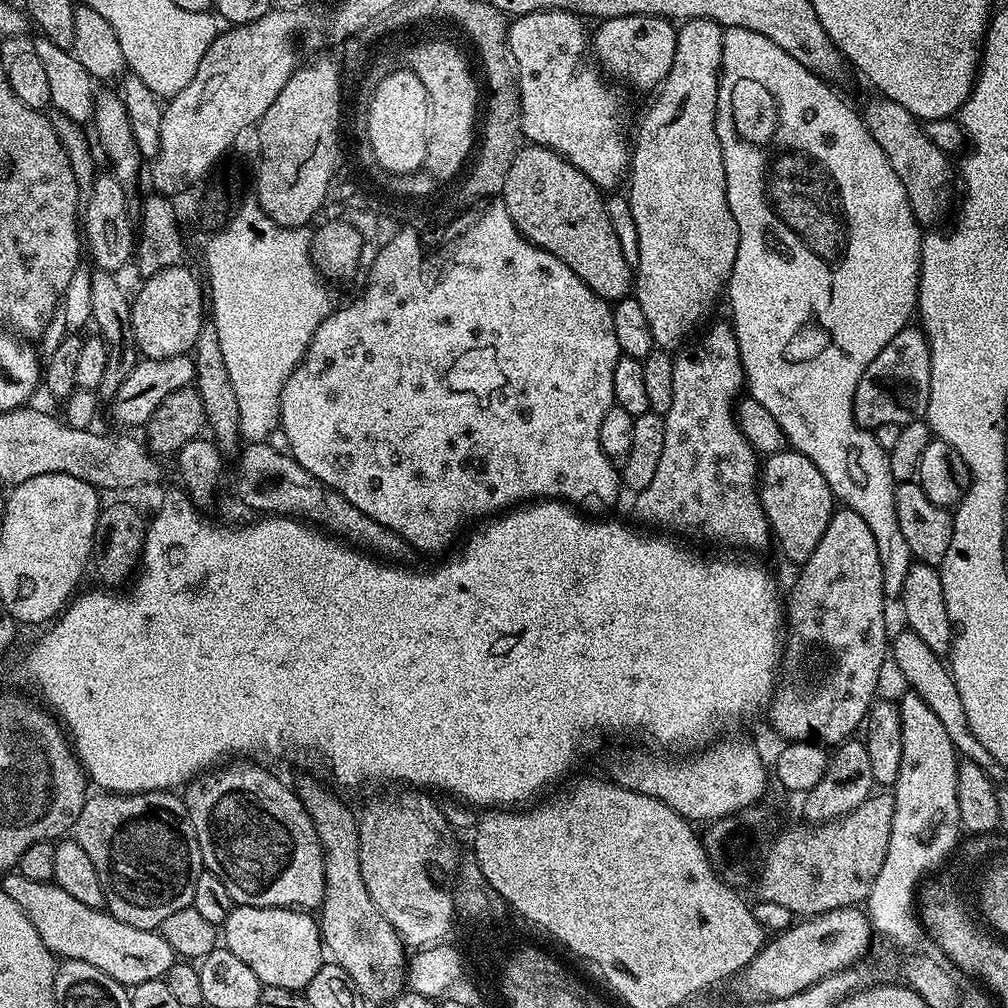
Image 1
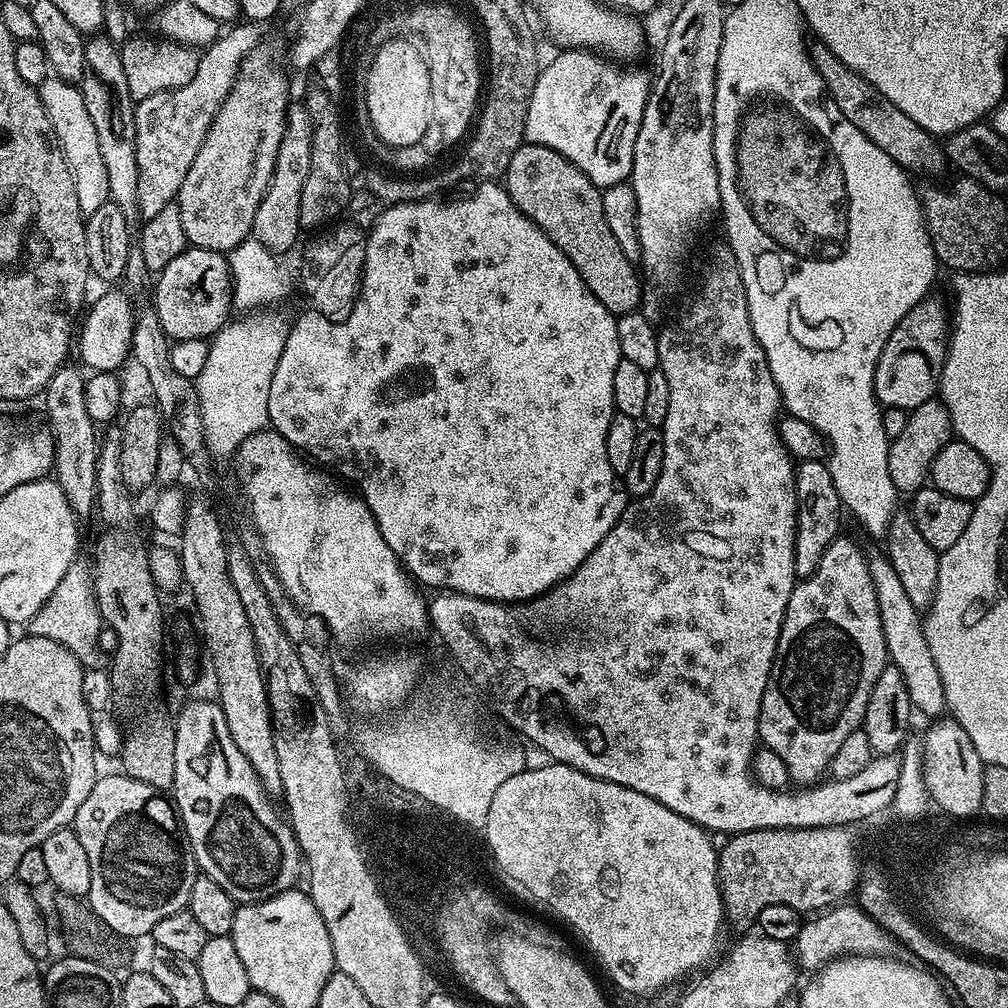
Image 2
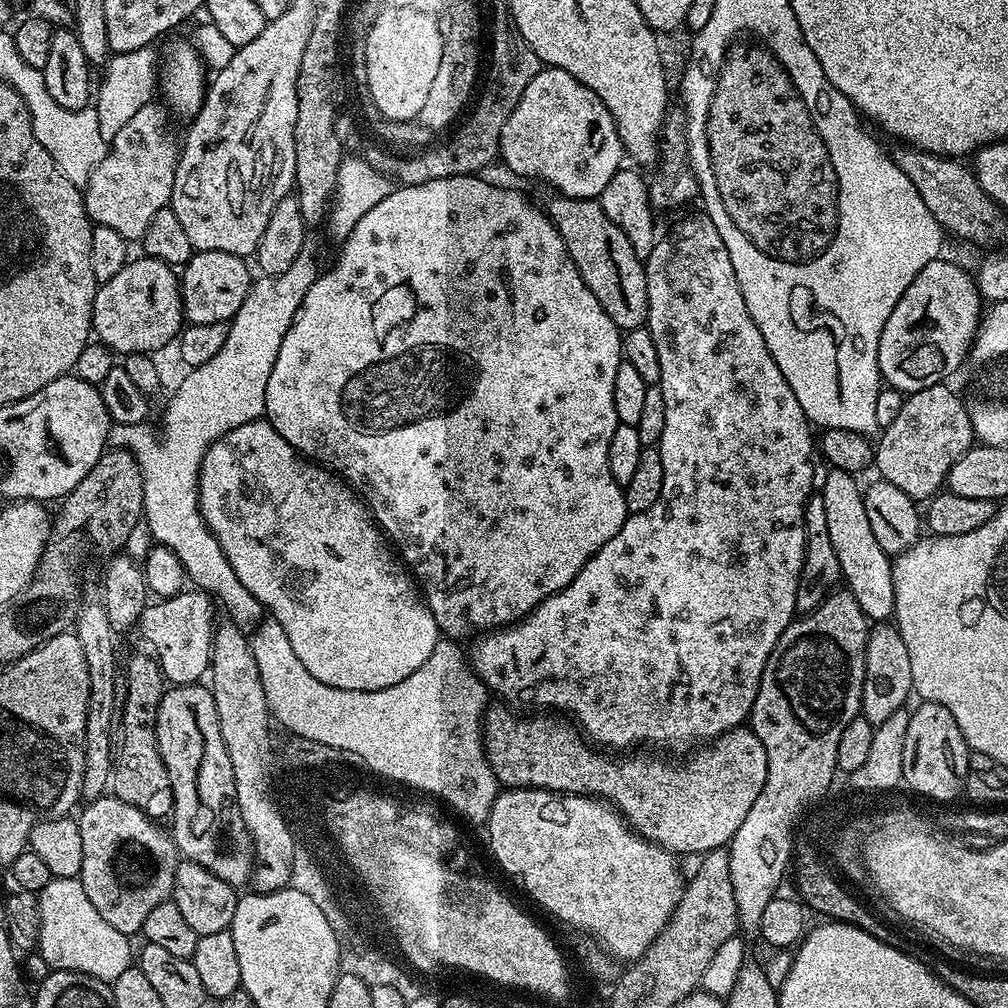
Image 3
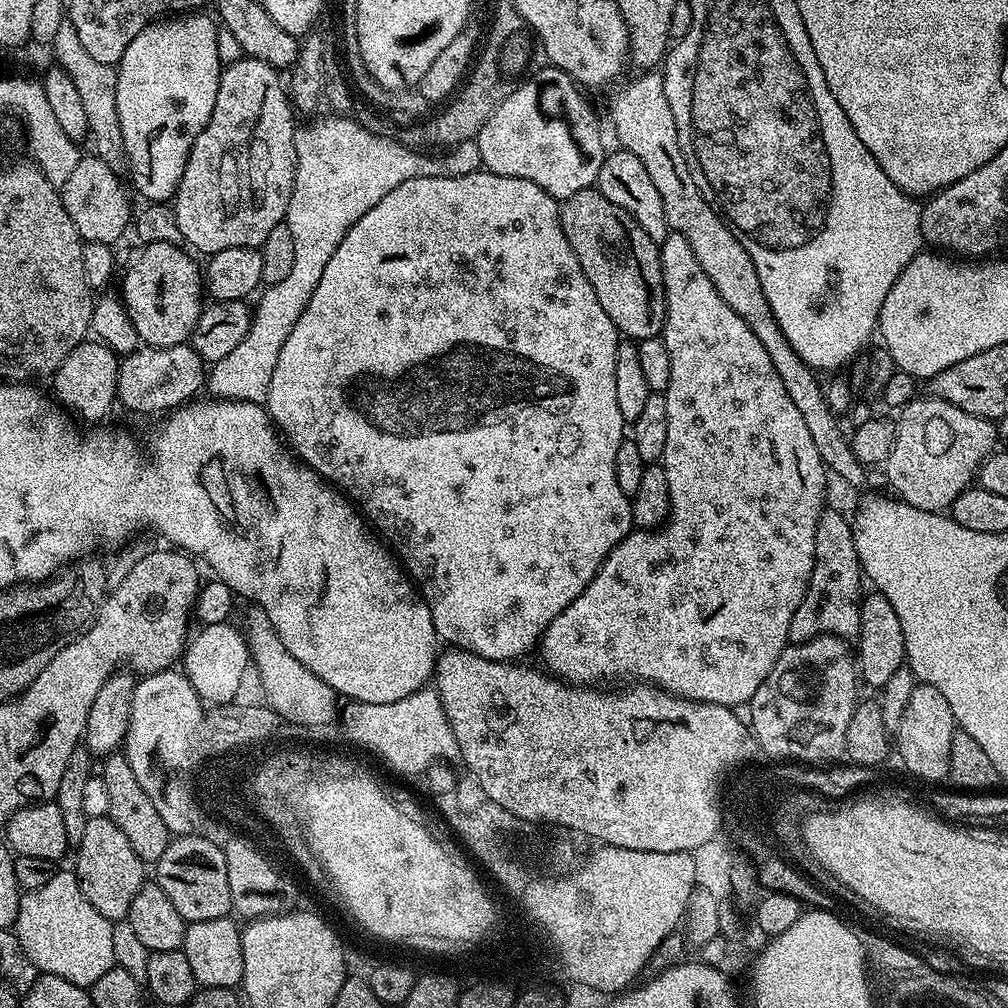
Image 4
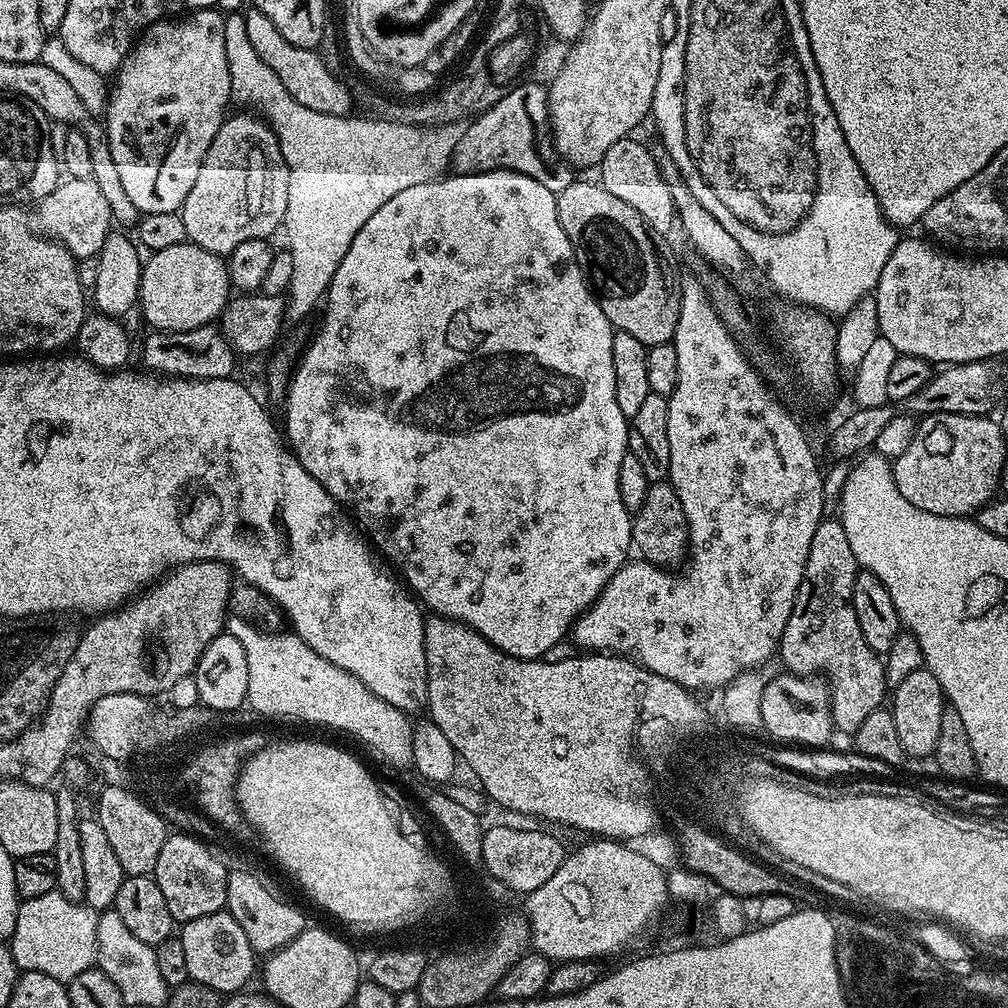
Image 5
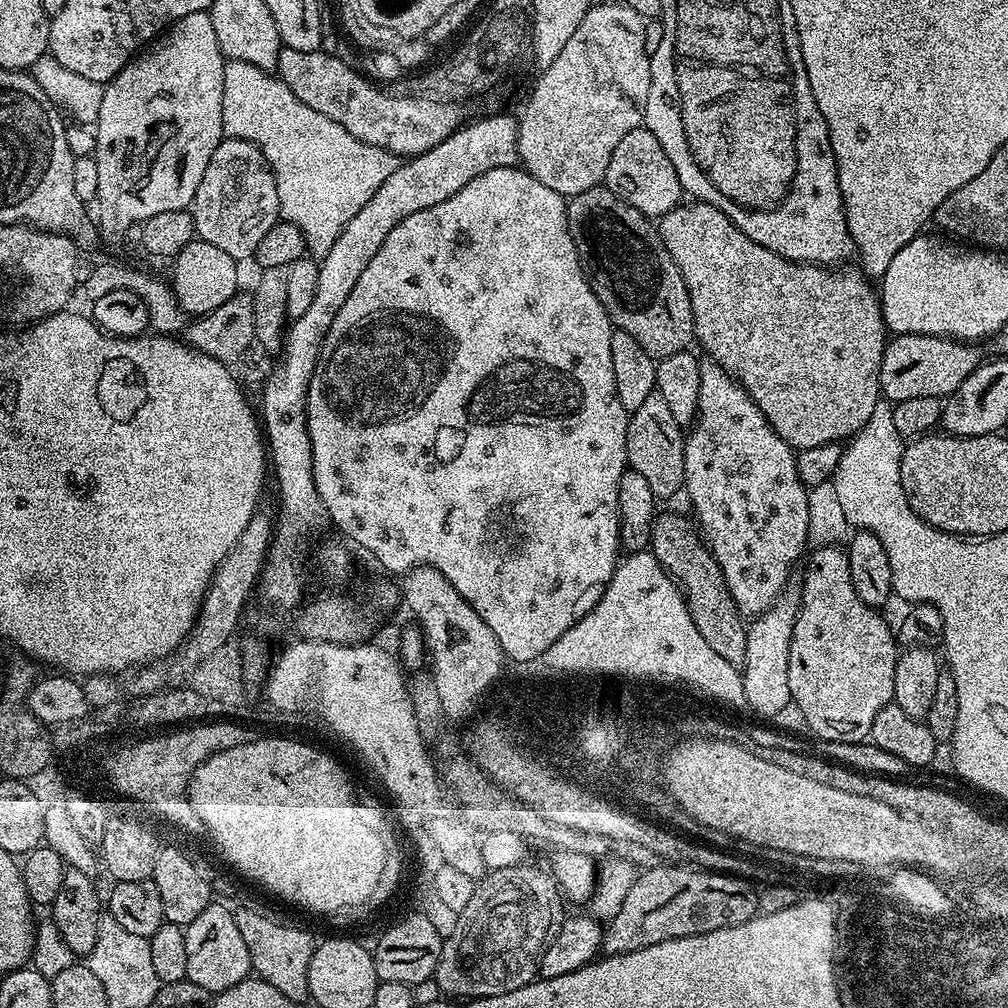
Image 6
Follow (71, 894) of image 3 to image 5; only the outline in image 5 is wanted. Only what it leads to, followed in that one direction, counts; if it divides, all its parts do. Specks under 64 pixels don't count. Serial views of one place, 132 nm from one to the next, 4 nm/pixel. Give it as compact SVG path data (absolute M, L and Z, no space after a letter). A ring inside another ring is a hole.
M59 891L20 903L10 947L19 971L44 973L67 984L96 962L97 913Z

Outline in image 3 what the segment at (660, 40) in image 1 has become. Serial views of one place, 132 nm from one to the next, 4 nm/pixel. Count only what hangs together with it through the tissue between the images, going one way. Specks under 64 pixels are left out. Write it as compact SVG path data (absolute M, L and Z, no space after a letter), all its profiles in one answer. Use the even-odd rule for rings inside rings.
M541 67L539 74L524 87L524 92L520 96L520 101L514 106L514 110L510 114L510 118L506 118L506 126L502 126L502 134L500 135L500 154L499 159L504 160L504 164L516 176L533 176L536 180L545 180L552 188L557 188L560 196L568 196L572 200L596 200L602 194L602 190L606 190L610 178L614 178L614 174L622 167L626 160L624 151L624 143L616 129L614 118L610 114L610 110L606 110L606 106L602 102L602 98L598 98L598 94L594 94L594 90L587 88L582 82L578 82L578 78L574 78L570 74L566 74L566 70L558 70L557 68Z

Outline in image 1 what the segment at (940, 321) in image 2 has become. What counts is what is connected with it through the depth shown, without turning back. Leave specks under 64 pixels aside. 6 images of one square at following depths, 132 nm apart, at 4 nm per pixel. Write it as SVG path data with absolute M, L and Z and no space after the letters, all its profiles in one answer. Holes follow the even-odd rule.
M909 326L894 334L894 338L886 342L882 354L866 366L866 374L862 374L858 382L852 407L857 421L874 430L878 426L903 426L921 419L928 411L931 369L928 338L919 327Z

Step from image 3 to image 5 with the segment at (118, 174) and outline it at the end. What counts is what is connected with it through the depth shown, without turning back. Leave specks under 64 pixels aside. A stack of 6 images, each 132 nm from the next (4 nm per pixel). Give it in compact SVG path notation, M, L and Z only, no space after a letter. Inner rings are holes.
M74 176L65 179L57 184L49 196L42 197L35 208L34 220L39 231L53 240L59 240L77 261L91 256L97 257L103 248L103 242L114 228L110 205L106 202L102 190L98 188L98 182L91 178Z

